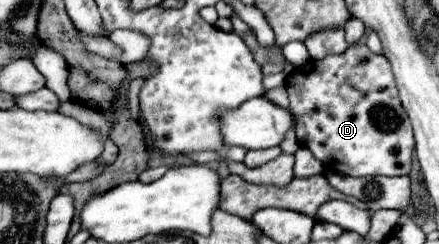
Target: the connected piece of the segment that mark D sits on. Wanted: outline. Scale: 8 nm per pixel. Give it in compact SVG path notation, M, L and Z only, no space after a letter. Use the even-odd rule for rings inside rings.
M365 44L349 46L343 54L333 54L323 60L311 60L307 62L307 66L295 70L287 78L287 92L291 100L289 110L295 114L297 120L297 142L307 146L327 170L351 176L393 176L391 172L411 172L415 138L407 112L399 102L395 78L385 56L373 54Z

